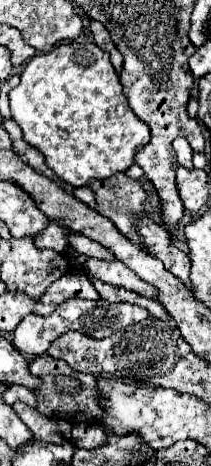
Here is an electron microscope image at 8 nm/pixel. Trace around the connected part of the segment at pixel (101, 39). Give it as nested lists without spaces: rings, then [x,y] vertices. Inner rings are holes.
[[[89,19],[89,29],[91,29],[91,33],[93,33],[93,37],[95,37],[95,43],[103,49],[103,51],[107,51],[109,53],[109,57],[111,57],[111,63],[113,63],[113,67],[115,67],[115,71],[119,73],[121,71],[121,63],[123,63],[123,57],[121,57],[121,53],[117,51],[117,47],[115,47],[115,43],[111,41],[111,37],[109,37],[109,31],[99,23],[99,21],[95,21],[95,19]]]

